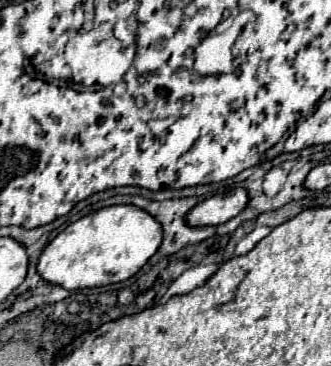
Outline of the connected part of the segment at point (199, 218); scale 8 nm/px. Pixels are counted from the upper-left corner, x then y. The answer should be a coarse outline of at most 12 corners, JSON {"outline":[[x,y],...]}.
{"outline":[[237,186],[197,204],[191,226],[219,226],[235,218],[249,194]]}

